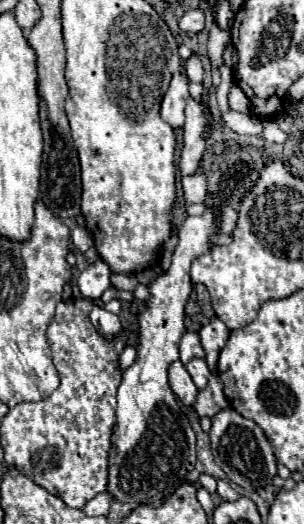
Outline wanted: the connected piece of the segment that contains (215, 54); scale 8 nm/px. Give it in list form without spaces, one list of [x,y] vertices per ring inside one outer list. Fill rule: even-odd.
[[[214,22],[212,28],[210,28],[210,36],[208,36],[208,54],[210,54],[210,58],[212,58],[212,62],[216,66],[222,64],[222,52],[224,52],[224,48],[226,48],[228,42],[230,42],[230,32],[222,30]]]

